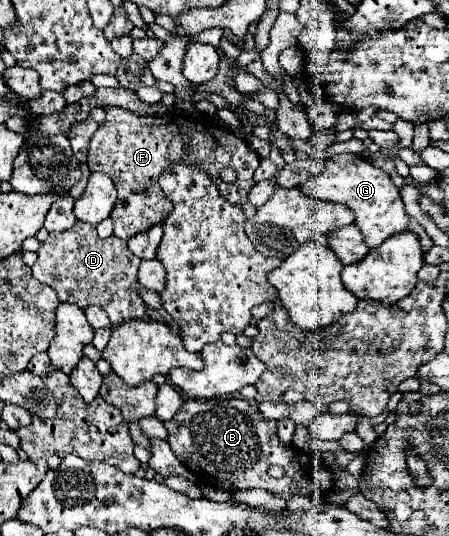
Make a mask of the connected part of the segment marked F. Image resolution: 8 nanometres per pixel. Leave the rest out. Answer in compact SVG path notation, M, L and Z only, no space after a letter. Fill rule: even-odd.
M106 109L106 125L102 125L90 139L88 169L110 175L116 185L118 199L112 211L114 235L130 239L156 223L162 223L172 211L172 201L160 187L160 175L166 165L188 163L200 165L216 181L220 195L232 203L246 203L248 193L254 187L254 171L260 165L260 157L250 149L248 141L238 139L232 131L218 125L218 121L206 113L184 115L180 109L172 109L156 117L140 117L124 109ZM232 167L238 173L238 181L228 185L220 181L220 171Z

